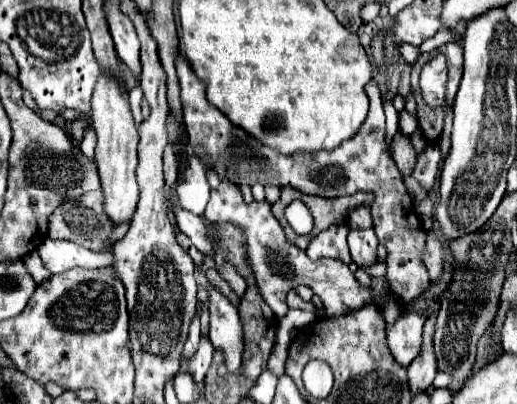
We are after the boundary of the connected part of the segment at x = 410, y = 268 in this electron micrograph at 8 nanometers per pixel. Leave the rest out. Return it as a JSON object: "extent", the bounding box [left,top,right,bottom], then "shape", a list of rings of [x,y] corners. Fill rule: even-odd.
{"extent":[175,52,429,324],"shape":[[[177,52],[175,56],[177,76],[179,76],[179,90],[181,90],[181,106],[183,106],[183,122],[189,134],[191,146],[203,146],[207,154],[215,160],[215,172],[221,178],[231,180],[237,186],[243,184],[275,184],[275,186],[291,186],[299,192],[319,194],[319,196],[343,196],[343,194],[357,194],[357,192],[371,192],[375,194],[371,202],[371,218],[373,230],[379,238],[379,244],[387,248],[387,282],[389,292],[385,300],[379,304],[379,314],[385,324],[393,324],[403,310],[409,308],[409,302],[417,300],[429,286],[429,274],[423,268],[419,256],[425,248],[425,230],[421,220],[411,204],[411,196],[405,190],[401,174],[387,152],[385,146],[385,114],[381,92],[377,84],[371,80],[367,86],[369,94],[369,116],[363,128],[347,142],[343,142],[335,152],[315,152],[311,156],[279,156],[273,148],[263,148],[257,140],[251,140],[247,132],[235,128],[205,96],[205,80],[197,78],[185,56]]]}

